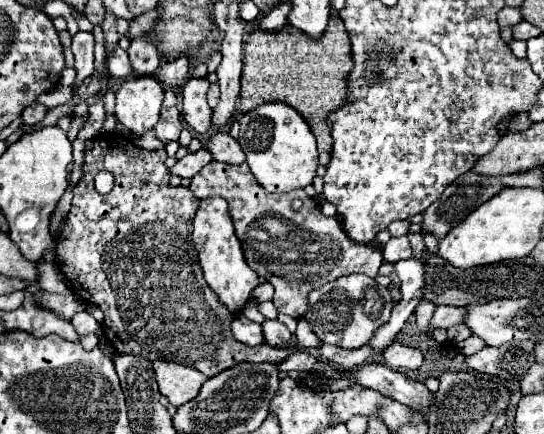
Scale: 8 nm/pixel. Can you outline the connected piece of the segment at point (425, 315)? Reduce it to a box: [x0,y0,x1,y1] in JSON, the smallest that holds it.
[415,300,435,332]

